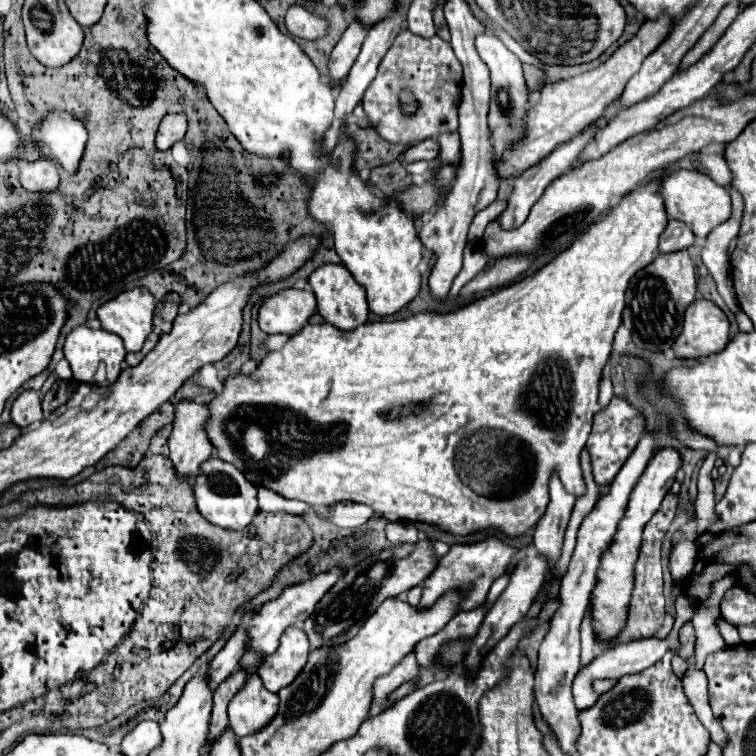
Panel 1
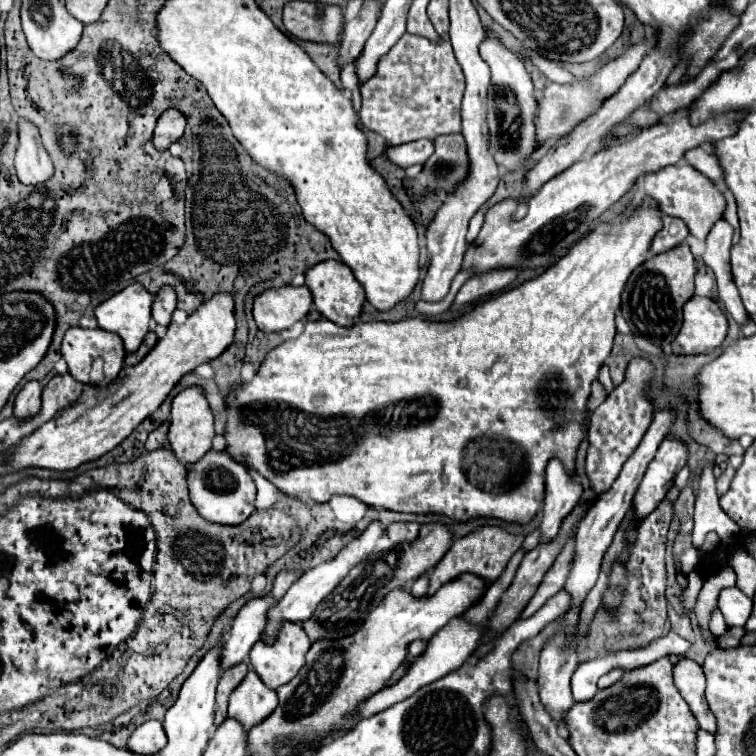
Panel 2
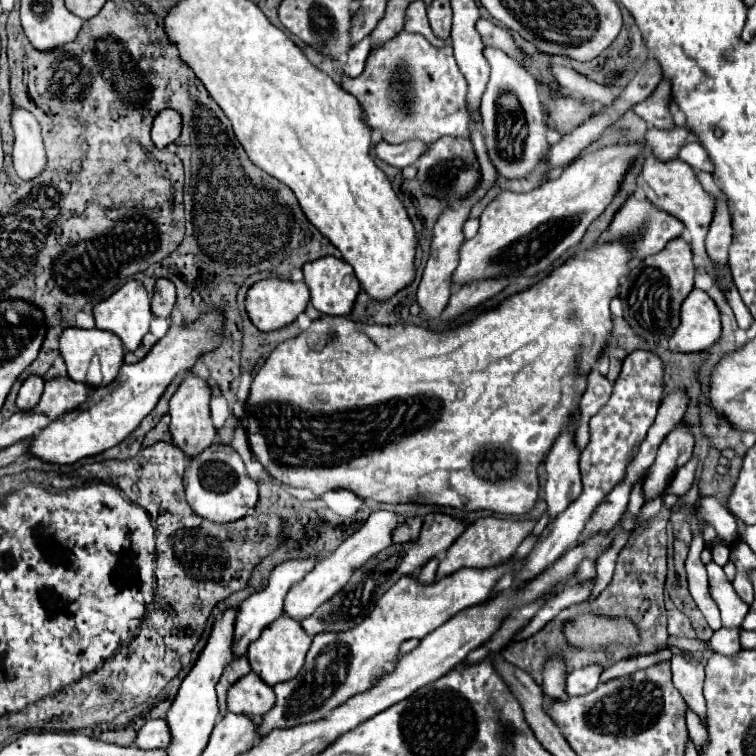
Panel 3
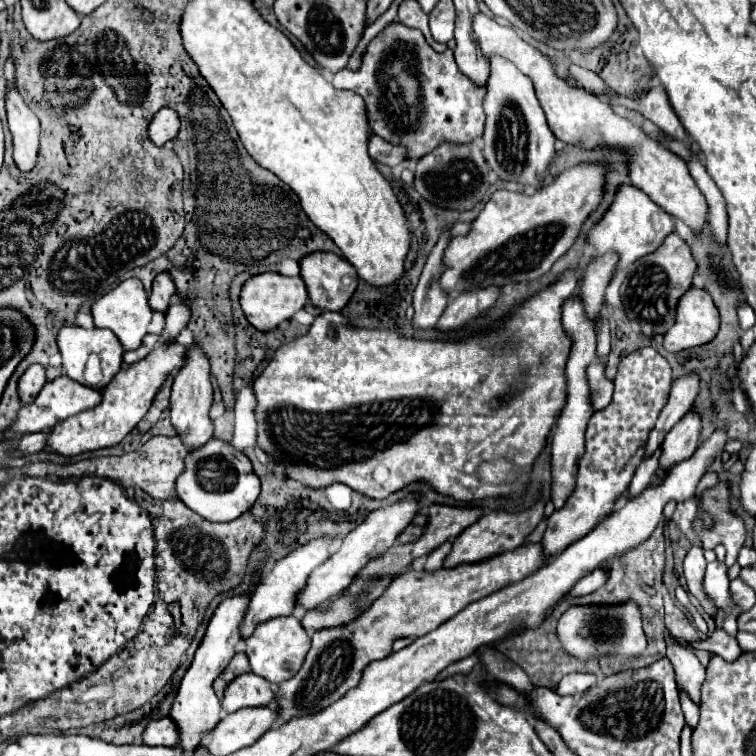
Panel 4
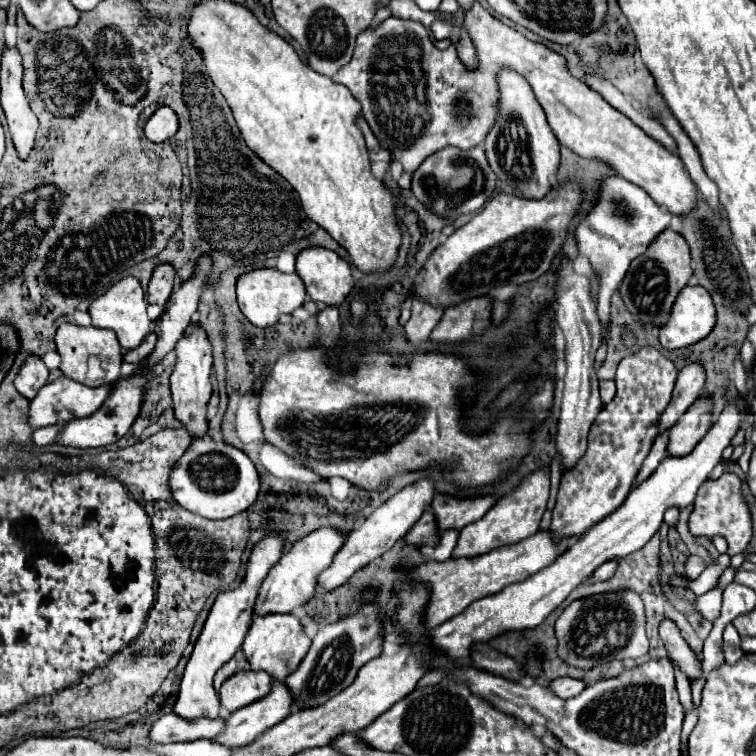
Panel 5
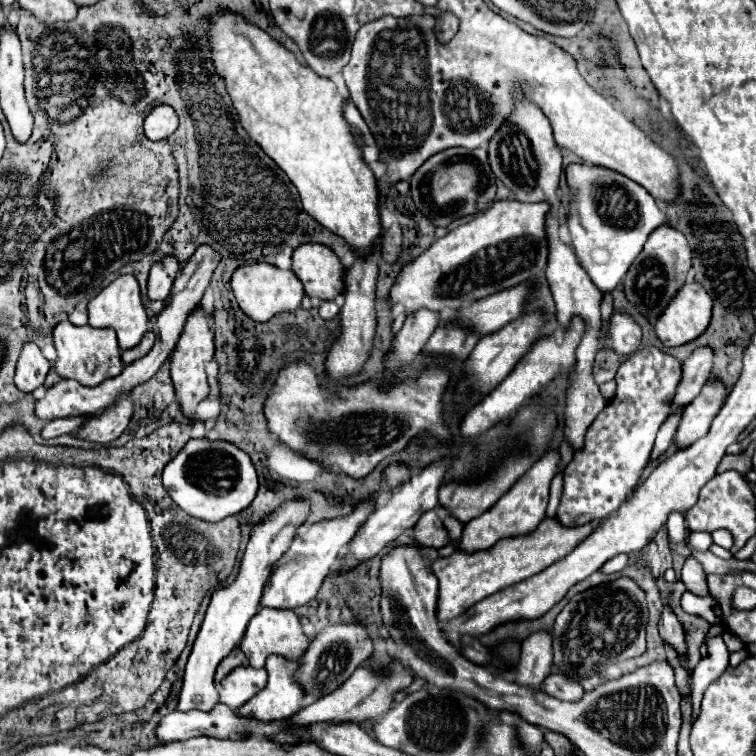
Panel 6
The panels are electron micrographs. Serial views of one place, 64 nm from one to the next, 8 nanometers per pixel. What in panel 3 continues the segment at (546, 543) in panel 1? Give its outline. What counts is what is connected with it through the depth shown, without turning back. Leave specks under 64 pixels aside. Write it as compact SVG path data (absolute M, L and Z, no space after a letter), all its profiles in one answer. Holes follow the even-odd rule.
M580 408L572 412L566 426L562 428L560 436L556 438L548 458L546 458L546 484L544 484L544 500L548 502L550 520L564 512L564 508L576 500L582 492L578 460L580 448L576 444L576 430L580 420Z

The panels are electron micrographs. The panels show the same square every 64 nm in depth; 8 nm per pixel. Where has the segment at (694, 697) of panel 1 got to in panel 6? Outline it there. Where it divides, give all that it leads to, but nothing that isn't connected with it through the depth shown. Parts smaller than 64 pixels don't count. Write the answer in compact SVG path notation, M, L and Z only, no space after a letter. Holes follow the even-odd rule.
M670 604L664 606L664 612L662 612L662 618L660 618L658 626L660 626L660 636L666 642L670 642L680 654L684 654L686 652L684 630L682 630L682 626L680 626L680 622L678 622L678 618L676 618L676 614L674 614L674 610L672 610Z

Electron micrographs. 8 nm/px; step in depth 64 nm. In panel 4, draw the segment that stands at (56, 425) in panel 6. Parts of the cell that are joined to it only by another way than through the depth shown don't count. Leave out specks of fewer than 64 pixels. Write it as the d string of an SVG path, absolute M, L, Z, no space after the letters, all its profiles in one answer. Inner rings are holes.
M32 432L32 434L24 434L20 444L18 444L18 452L16 454L32 454L32 452L40 452L44 448L44 440L48 440L48 432Z

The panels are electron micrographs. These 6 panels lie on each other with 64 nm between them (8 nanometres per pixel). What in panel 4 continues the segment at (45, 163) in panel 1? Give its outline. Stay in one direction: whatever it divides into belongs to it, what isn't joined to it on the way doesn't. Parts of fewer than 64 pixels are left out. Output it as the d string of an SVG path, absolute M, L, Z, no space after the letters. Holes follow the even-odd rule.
M10 78L10 88L6 94L6 112L10 134L14 138L14 162L20 170L32 170L38 156L40 122L22 100L14 78Z

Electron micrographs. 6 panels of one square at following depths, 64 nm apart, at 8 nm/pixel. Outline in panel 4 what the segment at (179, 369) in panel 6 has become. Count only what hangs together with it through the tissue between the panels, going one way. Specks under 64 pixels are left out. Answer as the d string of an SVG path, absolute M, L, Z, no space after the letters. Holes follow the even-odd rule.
M192 344L184 356L184 366L174 376L172 396L170 396L170 412L172 412L172 426L184 440L188 448L198 448L206 444L212 434L212 422L208 418L208 410L212 406L212 382L210 382L210 360L198 344Z

